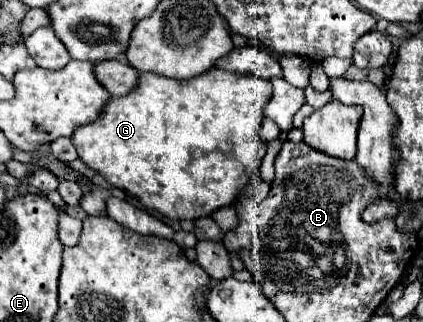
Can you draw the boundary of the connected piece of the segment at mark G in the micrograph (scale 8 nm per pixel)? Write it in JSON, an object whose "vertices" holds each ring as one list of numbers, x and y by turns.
{"vertices":[[217,67,191,81,141,73,137,91,113,97,97,121,75,129,71,141,85,165,103,175,107,183,137,197,147,209,159,211,169,219,195,221,209,217,221,207,233,205,239,191,255,177,257,149,263,145,259,127,263,121,263,107,269,99,269,81,255,75,233,75]]}

